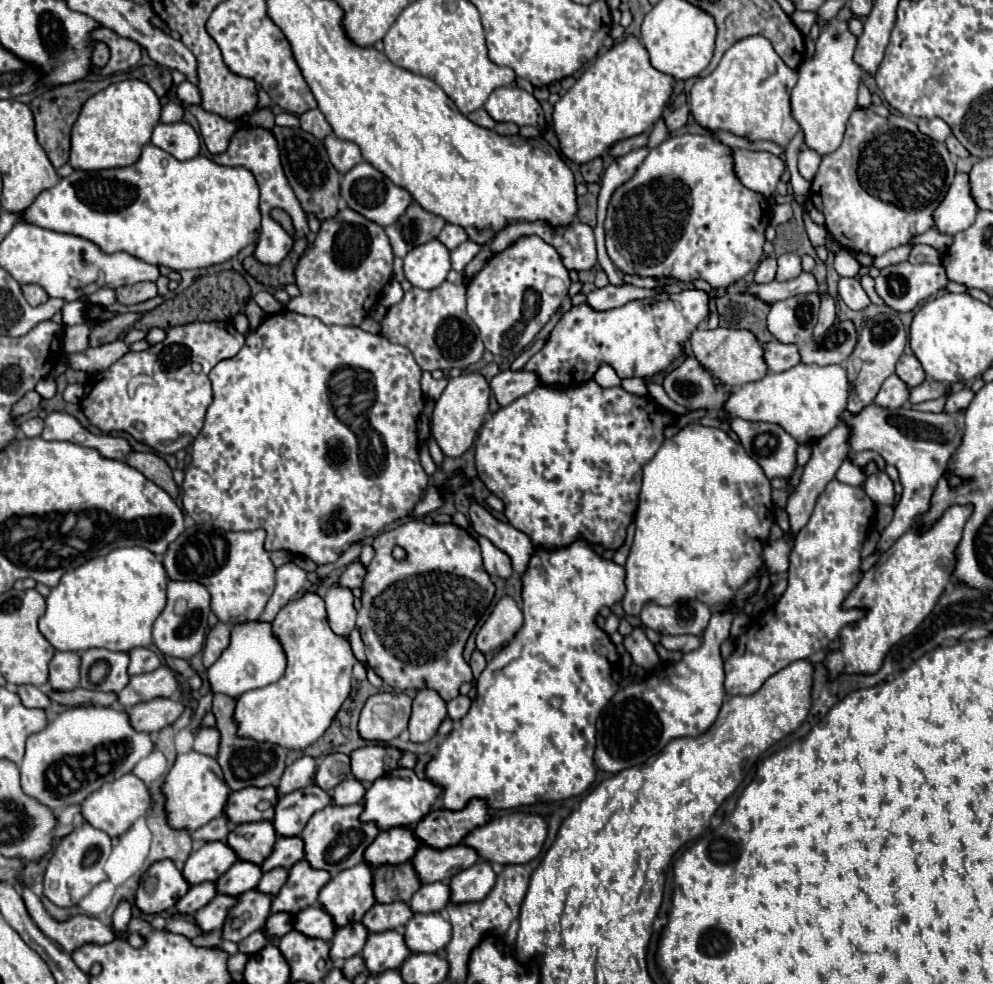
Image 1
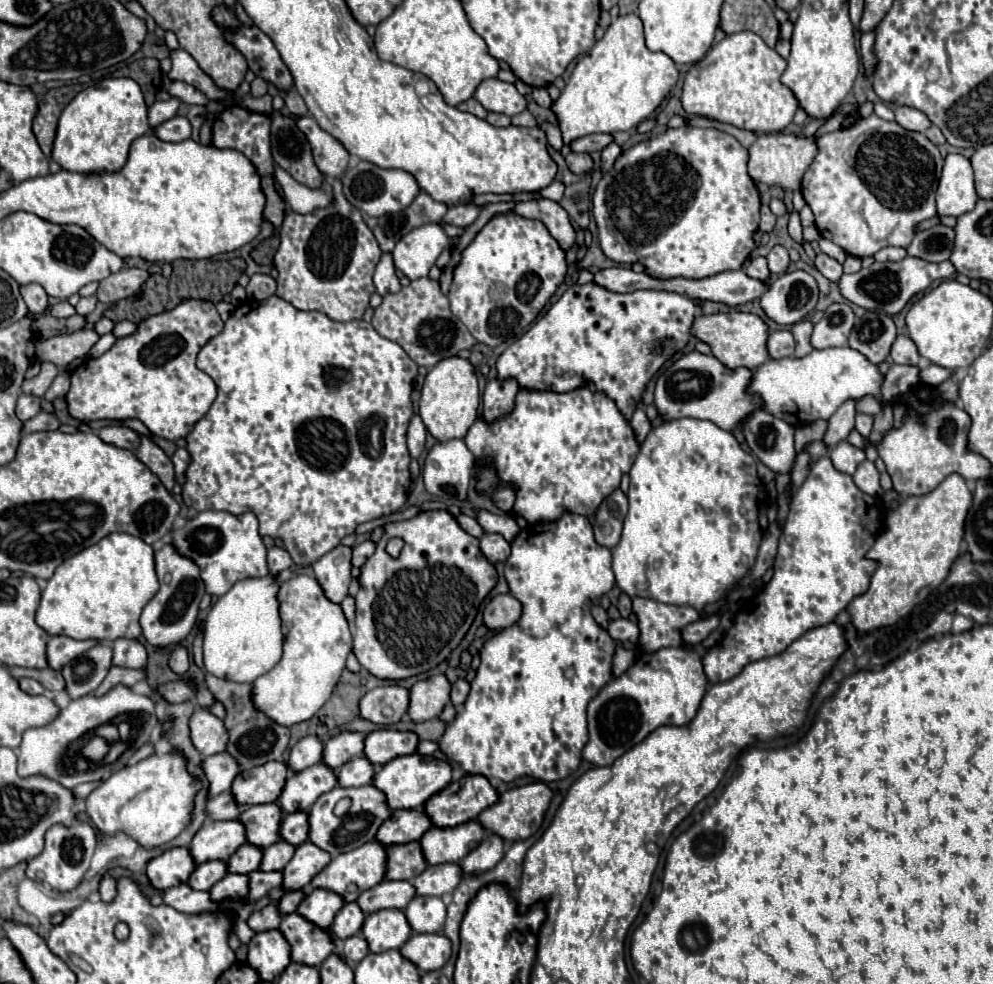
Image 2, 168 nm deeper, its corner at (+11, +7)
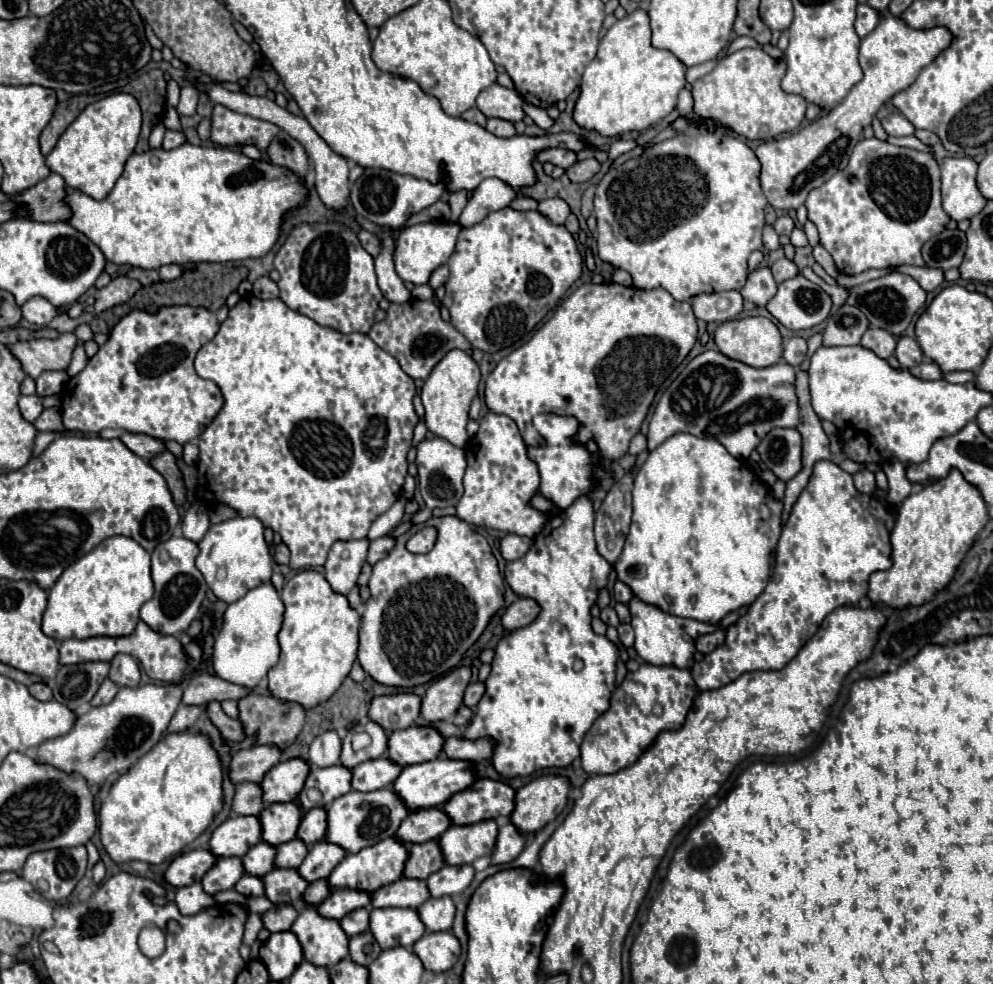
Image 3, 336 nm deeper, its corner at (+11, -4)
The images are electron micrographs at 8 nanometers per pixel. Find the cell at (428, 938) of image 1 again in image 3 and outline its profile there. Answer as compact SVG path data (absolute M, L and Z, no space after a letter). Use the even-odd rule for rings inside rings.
M449 896L429 898L421 908L419 916L429 932L443 932L449 930L455 918L455 904Z

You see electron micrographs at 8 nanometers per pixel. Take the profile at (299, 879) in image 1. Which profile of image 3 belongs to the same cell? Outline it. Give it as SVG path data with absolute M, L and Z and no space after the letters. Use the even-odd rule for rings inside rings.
M319 840L311 846L309 856L303 860L299 872L307 882L315 882L319 878L327 878L329 872L345 858L345 850L327 840Z

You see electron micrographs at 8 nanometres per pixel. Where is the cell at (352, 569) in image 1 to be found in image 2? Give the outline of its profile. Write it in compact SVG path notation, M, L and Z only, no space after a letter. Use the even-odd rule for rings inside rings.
M363 541L361 545L353 547L351 565L353 565L353 567L361 567L361 565L373 555L373 551L375 551L375 543L371 543L371 541Z

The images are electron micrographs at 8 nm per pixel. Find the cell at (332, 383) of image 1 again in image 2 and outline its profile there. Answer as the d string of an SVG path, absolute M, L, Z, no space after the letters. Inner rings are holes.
M275 295L265 301L247 301L241 307L237 307L237 311L225 321L225 329L199 351L197 369L207 373L215 381L217 399L207 411L207 415L199 419L193 431L185 437L187 451L191 455L189 467L185 471L183 491L181 491L185 505L195 507L197 511L213 509L213 511L227 511L231 515L243 515L247 511L255 513L259 519L259 535L281 539L291 559L297 565L307 567L317 559L321 559L331 549L335 549L345 535L355 531L357 525L397 513L407 503L409 489L411 489L411 473L409 473L411 455L405 443L405 431L413 415L411 391L413 391L413 379L417 375L417 363L409 359L409 355L403 351L401 345L381 337L371 327L371 323L365 323L361 319L339 323L325 317L319 311L299 311Z

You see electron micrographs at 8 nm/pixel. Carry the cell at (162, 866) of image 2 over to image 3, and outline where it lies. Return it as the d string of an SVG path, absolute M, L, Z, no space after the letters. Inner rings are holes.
M191 850L179 854L165 872L165 880L175 888L189 886L193 882L199 882L215 862L217 856L211 850Z

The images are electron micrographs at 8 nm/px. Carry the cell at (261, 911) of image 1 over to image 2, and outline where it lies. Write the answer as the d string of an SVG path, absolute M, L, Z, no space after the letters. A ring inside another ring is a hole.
M253 871L249 873L249 895L247 901L255 903L261 897L265 897L271 889L281 885L281 871L277 873L261 873L261 871Z

